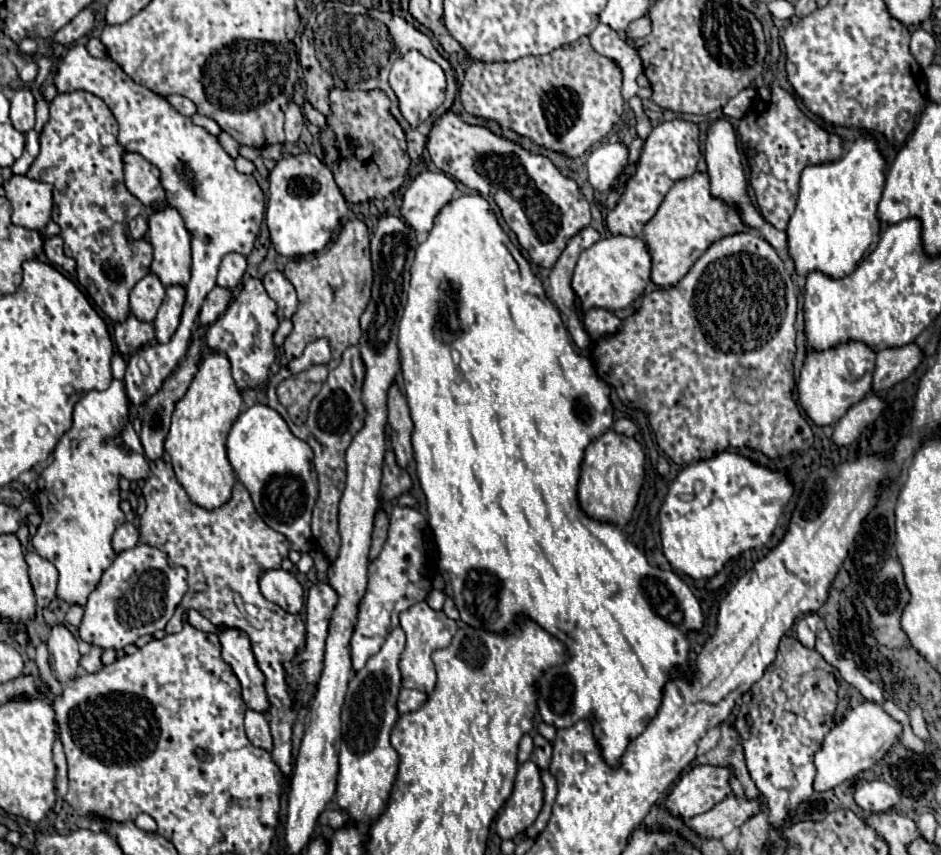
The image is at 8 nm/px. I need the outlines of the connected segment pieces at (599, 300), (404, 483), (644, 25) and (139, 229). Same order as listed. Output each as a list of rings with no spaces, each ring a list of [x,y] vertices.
[[[612,235],[596,241],[580,255],[574,269],[572,287],[584,311],[592,307],[604,307],[608,311],[626,309],[636,297],[644,293],[646,285],[650,283],[650,267],[652,267],[652,259],[644,239]]]
[[[386,453],[384,461],[384,477],[381,479],[381,494],[384,499],[394,499],[404,491],[410,491],[412,479],[406,469],[400,469],[394,461],[394,453]]]
[[[644,15],[644,17],[640,17],[640,19],[636,19],[636,21],[632,21],[632,23],[628,25],[626,35],[628,35],[628,39],[636,41],[636,39],[640,39],[640,37],[646,37],[650,31],[652,31],[652,21],[650,21],[648,15]]]
[[[138,215],[128,223],[128,229],[130,229],[132,239],[142,239],[148,231],[148,219],[144,215]]]

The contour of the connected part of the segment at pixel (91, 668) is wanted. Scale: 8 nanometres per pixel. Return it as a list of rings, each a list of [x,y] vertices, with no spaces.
[[[90,645],[90,651],[88,651],[88,655],[82,655],[82,659],[80,659],[80,667],[86,671],[86,673],[98,673],[98,671],[102,671],[102,647],[98,647],[98,645]]]

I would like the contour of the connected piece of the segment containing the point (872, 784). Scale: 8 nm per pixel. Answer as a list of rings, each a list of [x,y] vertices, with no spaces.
[[[868,781],[856,789],[854,801],[868,813],[884,813],[896,807],[898,791],[884,781]]]

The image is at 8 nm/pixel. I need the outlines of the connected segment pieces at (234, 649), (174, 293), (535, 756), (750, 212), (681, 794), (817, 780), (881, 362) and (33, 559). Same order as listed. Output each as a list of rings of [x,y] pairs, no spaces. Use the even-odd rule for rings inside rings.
[[[220,629],[220,643],[224,661],[242,683],[242,697],[248,709],[266,713],[270,709],[270,701],[264,689],[264,675],[256,665],[248,637],[244,637],[238,629]]]
[[[168,287],[166,297],[158,309],[158,315],[154,319],[154,329],[156,329],[156,339],[158,343],[168,343],[174,331],[178,329],[180,323],[180,313],[184,305],[184,287]]]
[[[546,745],[546,747],[536,747],[530,755],[530,761],[536,763],[540,769],[548,769],[550,765],[550,759],[552,759],[552,747]]]
[[[718,117],[708,125],[706,131],[706,143],[704,143],[704,159],[708,163],[708,173],[710,173],[710,185],[712,185],[712,195],[728,201],[732,205],[736,205],[746,221],[746,225],[754,227],[778,253],[784,253],[788,249],[788,235],[784,231],[774,229],[772,225],[768,225],[764,221],[764,217],[760,213],[756,213],[754,205],[750,203],[748,197],[748,179],[744,173],[744,165],[742,165],[742,151],[740,151],[740,141],[736,139],[736,131],[732,127],[732,123],[726,117]]]
[[[696,765],[688,769],[670,791],[666,797],[666,809],[684,819],[706,813],[732,793],[730,777],[734,777],[730,767]]]
[[[864,701],[858,707],[850,709],[846,717],[830,729],[830,733],[824,739],[824,747],[816,753],[816,777],[814,777],[814,789],[816,791],[828,791],[840,785],[846,779],[852,779],[860,771],[870,769],[874,763],[878,763],[892,745],[900,741],[902,725],[894,721],[878,703]]]
[[[906,343],[902,347],[880,349],[876,355],[874,371],[874,391],[884,391],[906,379],[922,361],[922,351],[916,343]]]
[[[34,551],[26,553],[26,563],[30,567],[30,581],[36,593],[36,603],[38,607],[46,607],[50,601],[56,599],[56,567]]]

